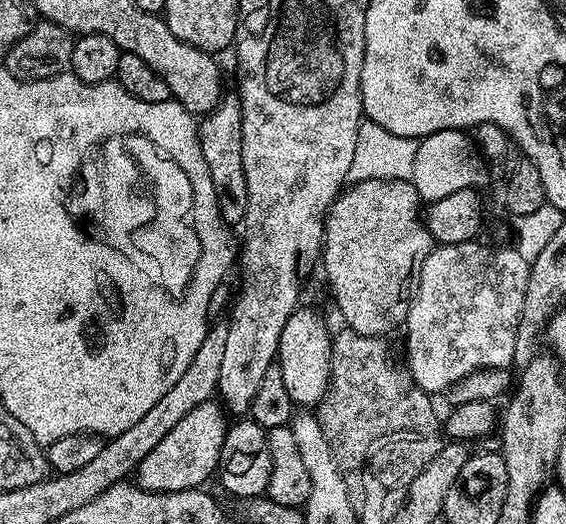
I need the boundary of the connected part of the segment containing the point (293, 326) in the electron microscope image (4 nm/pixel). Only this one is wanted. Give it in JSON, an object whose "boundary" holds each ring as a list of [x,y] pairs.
{"boundary":[[[306,305],[296,307],[289,321],[285,321],[285,329],[281,329],[277,366],[281,369],[285,389],[289,389],[289,397],[296,408],[314,408],[325,397],[331,380],[332,338],[333,331],[327,328],[326,321]]]}

